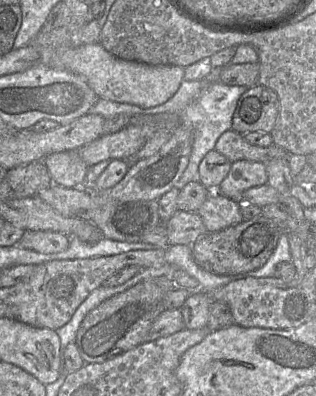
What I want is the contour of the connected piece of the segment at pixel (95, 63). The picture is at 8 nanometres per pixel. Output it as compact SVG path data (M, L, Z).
M101 43L86 44L64 51L61 68L82 76L100 99L151 108L165 103L179 89L185 68L177 65L148 65L124 60L108 52Z

